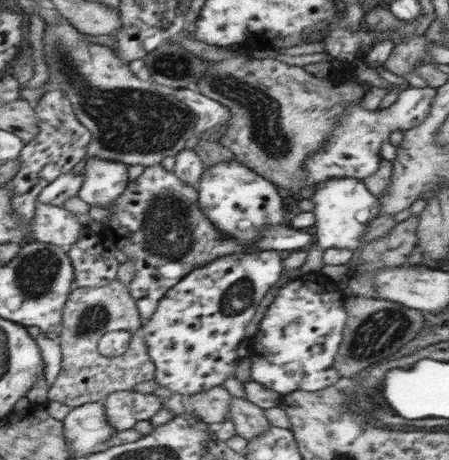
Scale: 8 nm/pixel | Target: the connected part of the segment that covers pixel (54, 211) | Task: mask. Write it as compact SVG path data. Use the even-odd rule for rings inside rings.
M38 204L38 214L30 226L29 240L71 248L81 240L84 217L53 204Z

